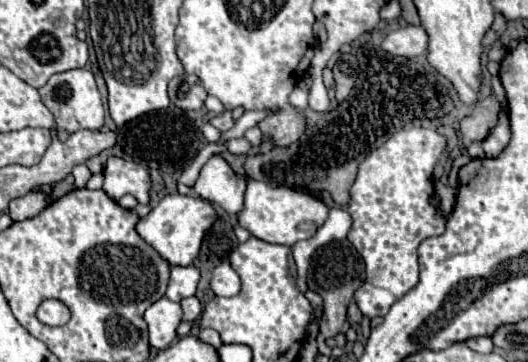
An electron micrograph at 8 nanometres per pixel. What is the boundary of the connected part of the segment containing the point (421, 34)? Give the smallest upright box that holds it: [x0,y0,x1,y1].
[383,24,427,58]

